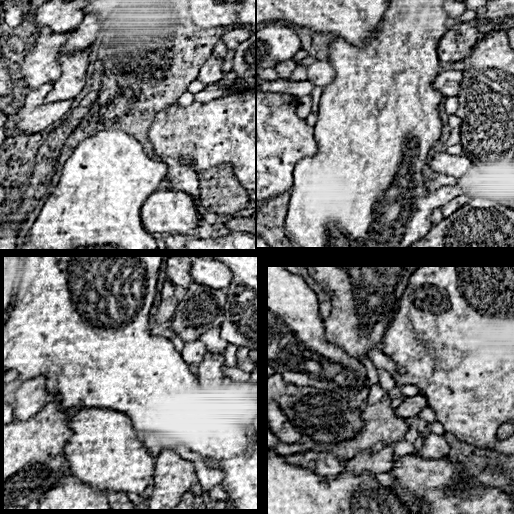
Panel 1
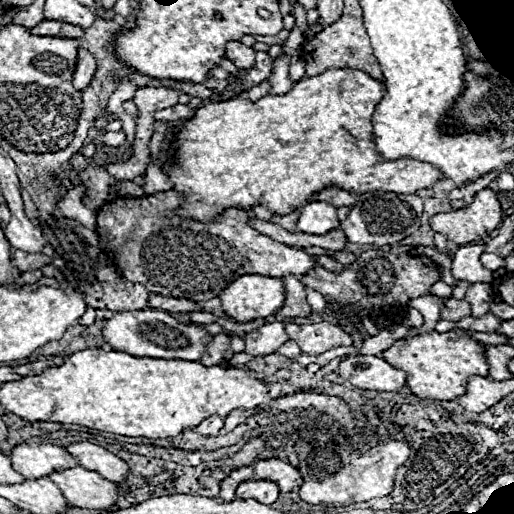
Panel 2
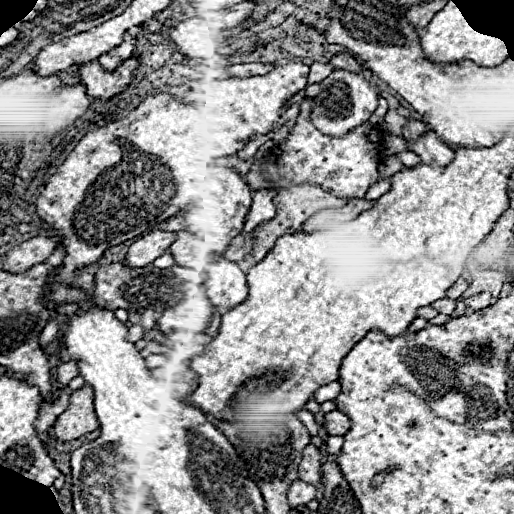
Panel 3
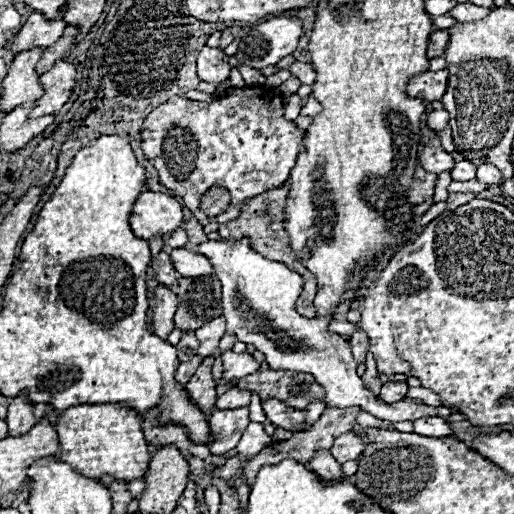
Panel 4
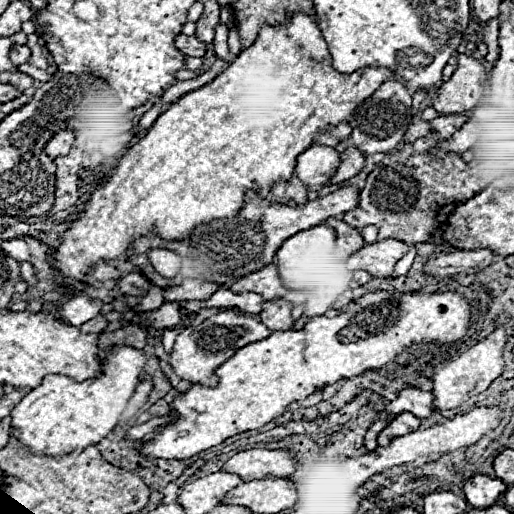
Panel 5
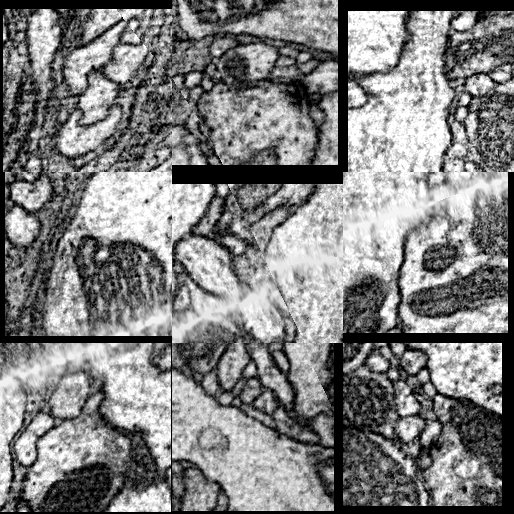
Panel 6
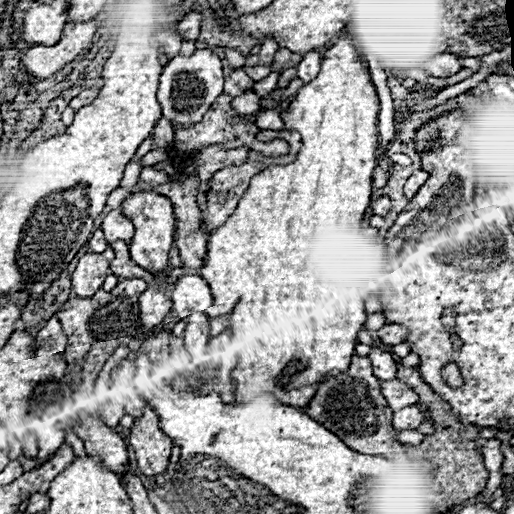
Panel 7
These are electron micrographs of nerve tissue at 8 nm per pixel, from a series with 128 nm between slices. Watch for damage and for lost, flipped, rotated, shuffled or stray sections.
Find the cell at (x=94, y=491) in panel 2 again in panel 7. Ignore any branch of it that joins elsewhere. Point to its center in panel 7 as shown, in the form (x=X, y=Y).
(x=44, y=25)

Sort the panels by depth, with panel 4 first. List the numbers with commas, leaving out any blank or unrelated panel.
4, 1, 6, 3, 7, 5, 2

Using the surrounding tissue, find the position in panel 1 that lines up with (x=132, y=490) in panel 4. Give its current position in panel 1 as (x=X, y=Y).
(x=133, y=488)

